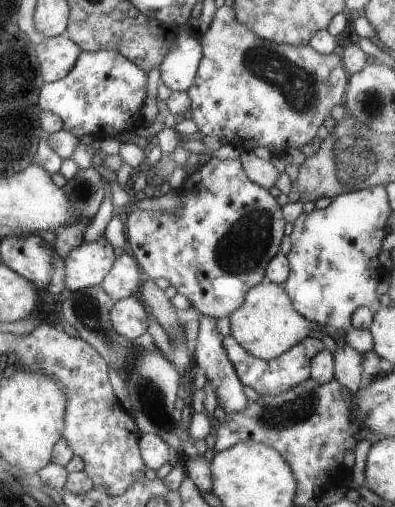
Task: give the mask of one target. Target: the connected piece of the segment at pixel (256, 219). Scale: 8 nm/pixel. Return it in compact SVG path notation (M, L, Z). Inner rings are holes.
M211 158L195 172L185 175L179 184L181 187L177 192L182 208L178 212L171 215L169 212L135 209L124 218L127 250L135 255L149 278L168 279L201 315L218 320L241 307L247 293L264 282L266 267L277 255L281 237L285 235L283 211L267 188L263 189L250 179L240 158Z

